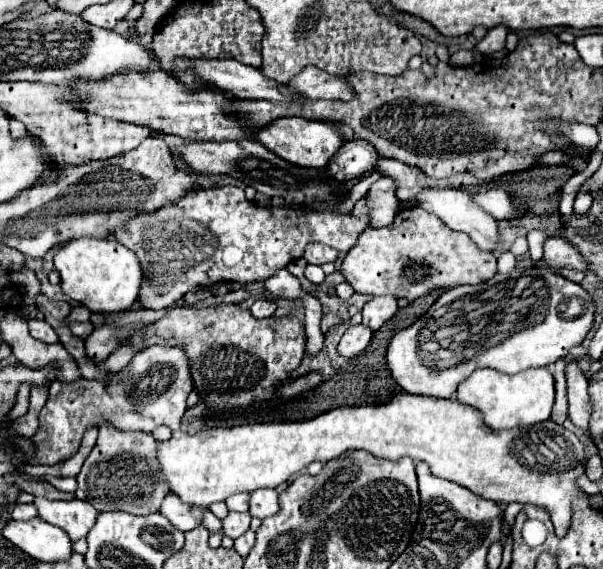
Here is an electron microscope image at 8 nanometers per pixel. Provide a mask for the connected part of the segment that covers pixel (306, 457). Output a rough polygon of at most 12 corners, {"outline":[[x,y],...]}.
{"outline":[[401,393],[299,423],[173,431],[157,463],[207,507],[349,449],[427,461],[565,537],[583,445]]}

